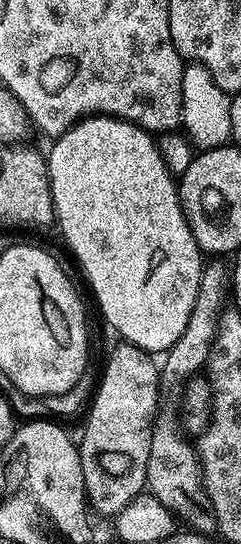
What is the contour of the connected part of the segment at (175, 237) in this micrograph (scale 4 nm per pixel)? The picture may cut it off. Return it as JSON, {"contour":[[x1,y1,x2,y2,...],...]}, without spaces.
{"contour":[[98,115,82,119,71,130,64,131,54,143,57,144,47,151,47,162,55,223,56,226,61,226,61,235,65,238,66,245,73,250,78,265,85,270,85,279,89,282,94,297,97,298,97,307,101,310,102,317,121,334,120,338,124,342,150,353,158,353,157,351,168,353,175,345,175,341,179,341,179,337,183,337,183,329,187,329,191,309,195,309,195,297,199,293,199,281,203,270,203,262,201,263,203,254,185,220,178,195,178,184,175,182,174,176,170,175,163,165,163,157,159,157,156,138,150,132,136,127,125,119]]}

